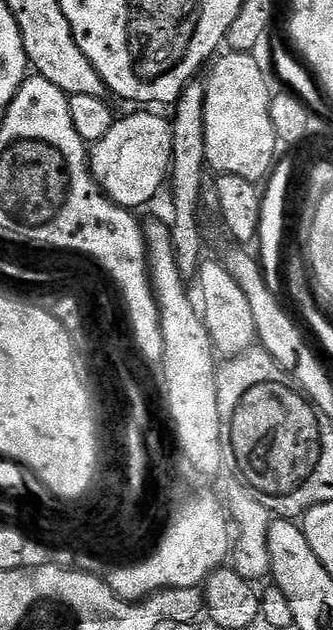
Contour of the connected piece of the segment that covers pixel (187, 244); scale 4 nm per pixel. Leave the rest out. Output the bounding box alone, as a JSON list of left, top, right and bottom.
[168,77,208,277]

